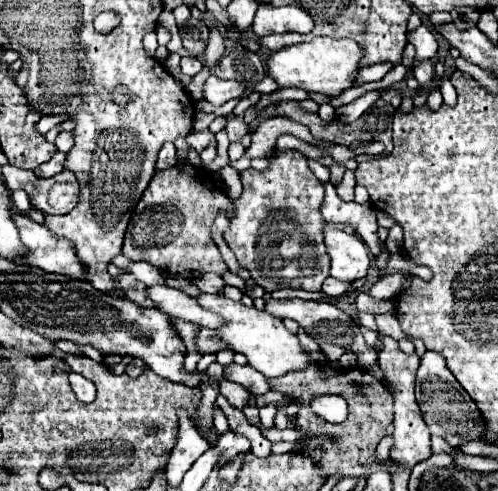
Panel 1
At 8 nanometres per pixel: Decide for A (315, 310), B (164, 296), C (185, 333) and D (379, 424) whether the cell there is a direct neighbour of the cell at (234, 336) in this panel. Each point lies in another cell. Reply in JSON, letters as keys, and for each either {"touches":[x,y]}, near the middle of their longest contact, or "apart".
{"A":{"touches":[272,315]},"B":{"touches":[210,311]},"C":"apart","D":{"touches":[289,371]}}

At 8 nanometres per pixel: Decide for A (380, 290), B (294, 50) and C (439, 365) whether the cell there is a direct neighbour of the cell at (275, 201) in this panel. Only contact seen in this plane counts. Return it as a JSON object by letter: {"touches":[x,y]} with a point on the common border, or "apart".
{"A":"apart","B":"apart","C":"apart"}

